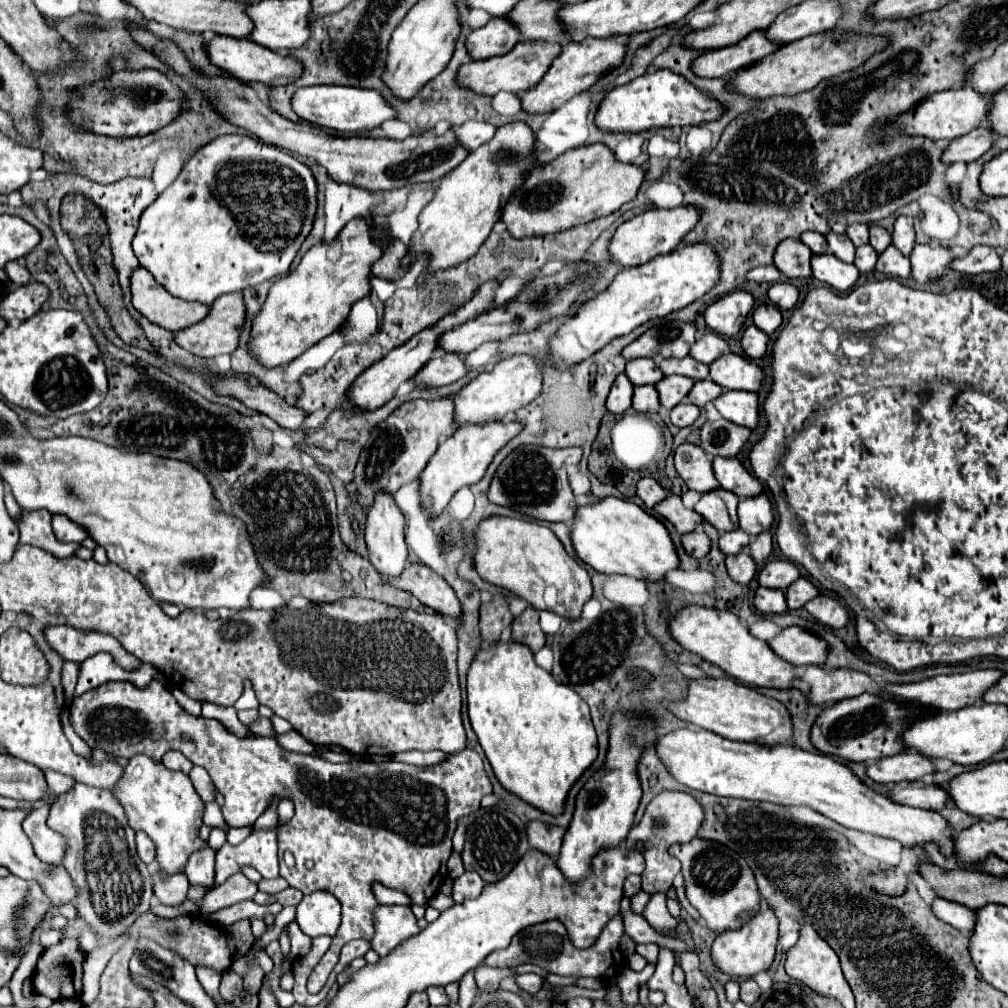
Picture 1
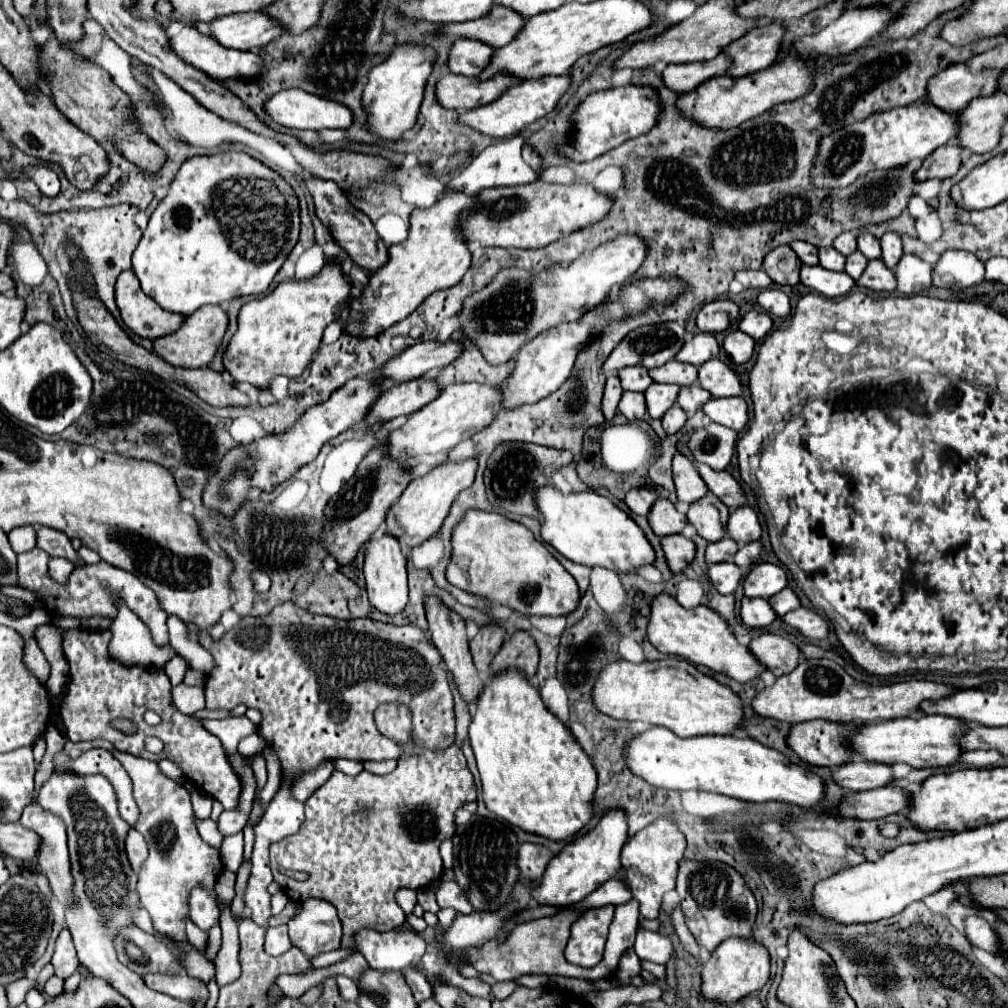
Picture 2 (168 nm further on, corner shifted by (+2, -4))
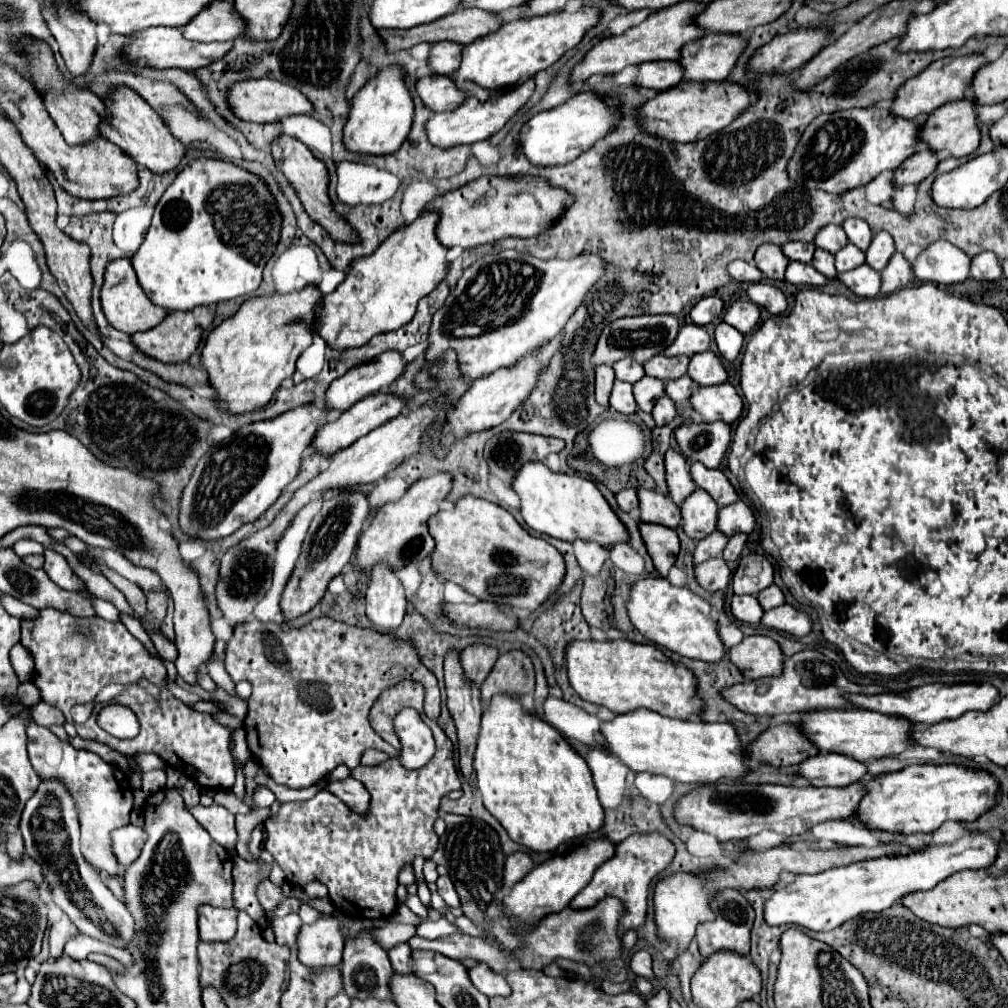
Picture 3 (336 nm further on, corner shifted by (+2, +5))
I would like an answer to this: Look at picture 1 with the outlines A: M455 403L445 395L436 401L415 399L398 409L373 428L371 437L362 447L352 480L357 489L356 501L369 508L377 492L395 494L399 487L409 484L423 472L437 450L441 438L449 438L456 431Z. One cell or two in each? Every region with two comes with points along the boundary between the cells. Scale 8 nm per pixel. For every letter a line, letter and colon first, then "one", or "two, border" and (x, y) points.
A: one

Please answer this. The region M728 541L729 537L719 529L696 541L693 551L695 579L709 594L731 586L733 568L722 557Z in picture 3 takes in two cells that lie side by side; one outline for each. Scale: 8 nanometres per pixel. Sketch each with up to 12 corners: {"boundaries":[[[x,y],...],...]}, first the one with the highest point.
{"boundaries":[[[719,529],[696,541],[694,565],[722,557],[729,537]],[[723,557],[694,565],[695,579],[709,594],[732,583]]]}

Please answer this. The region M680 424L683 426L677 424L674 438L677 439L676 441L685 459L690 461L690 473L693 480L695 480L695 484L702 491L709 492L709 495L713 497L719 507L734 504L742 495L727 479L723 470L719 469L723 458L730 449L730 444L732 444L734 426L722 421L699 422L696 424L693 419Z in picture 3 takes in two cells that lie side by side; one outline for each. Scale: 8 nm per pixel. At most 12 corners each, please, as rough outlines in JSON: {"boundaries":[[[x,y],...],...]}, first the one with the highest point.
{"boundaries":[[[693,419],[674,438],[685,459],[719,469],[734,426]],[[690,463],[698,488],[719,507],[742,497],[721,469]]]}

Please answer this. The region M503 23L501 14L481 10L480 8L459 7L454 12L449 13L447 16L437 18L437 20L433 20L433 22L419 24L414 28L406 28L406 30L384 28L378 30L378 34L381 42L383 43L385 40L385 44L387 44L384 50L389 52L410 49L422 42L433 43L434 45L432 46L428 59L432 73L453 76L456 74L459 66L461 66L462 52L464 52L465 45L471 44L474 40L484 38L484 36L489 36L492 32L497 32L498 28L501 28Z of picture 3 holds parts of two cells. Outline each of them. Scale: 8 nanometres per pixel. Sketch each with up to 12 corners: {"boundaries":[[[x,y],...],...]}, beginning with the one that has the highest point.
{"boundaries":[[[458,8],[414,28],[378,30],[384,50],[443,40],[467,45],[497,32],[501,14]],[[434,43],[428,59],[432,73],[456,74],[465,45]]]}

